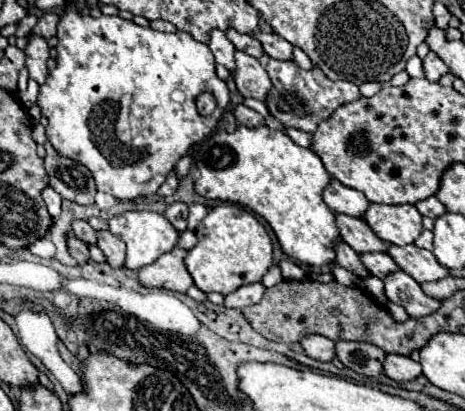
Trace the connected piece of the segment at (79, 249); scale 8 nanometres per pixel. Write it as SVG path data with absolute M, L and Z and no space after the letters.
M68 234L68 252L70 256L74 256L78 262L82 260L88 260L88 246L84 242L80 242L74 234Z

